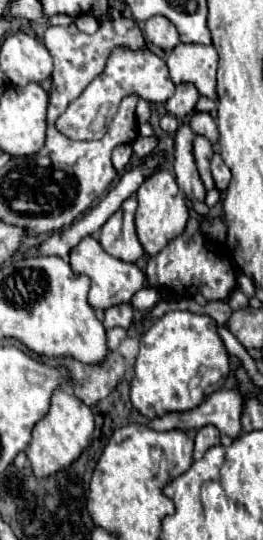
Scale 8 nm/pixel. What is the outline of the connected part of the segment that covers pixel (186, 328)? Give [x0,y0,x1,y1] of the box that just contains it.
[131,310,229,418]

